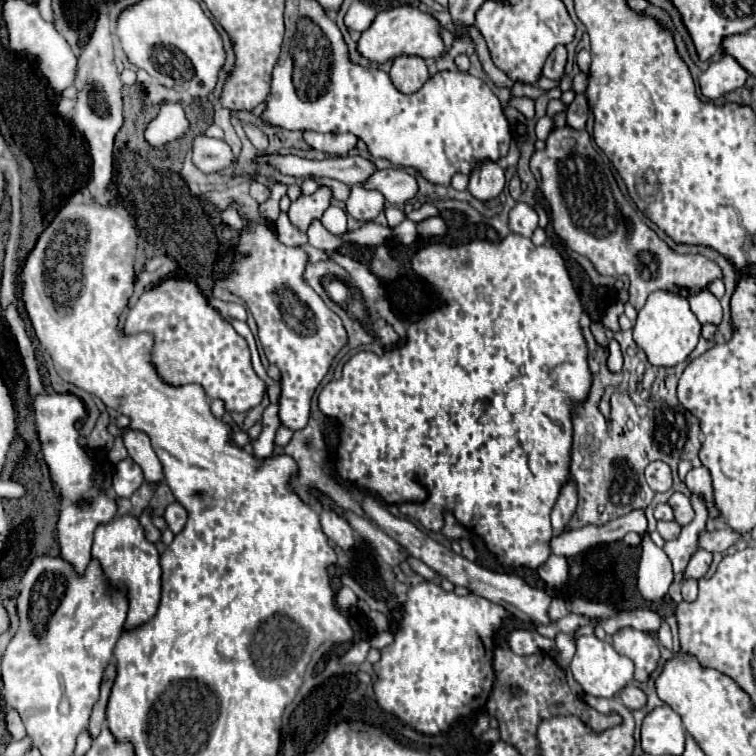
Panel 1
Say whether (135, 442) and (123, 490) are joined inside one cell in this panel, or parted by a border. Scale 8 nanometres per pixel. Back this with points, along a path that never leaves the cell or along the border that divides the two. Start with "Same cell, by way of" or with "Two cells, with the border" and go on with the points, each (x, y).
Two cells, with the border (128, 457), (130, 457), (136, 464), (138, 464), (138, 466), (140, 466), (142, 472), (144, 473), (145, 480)

